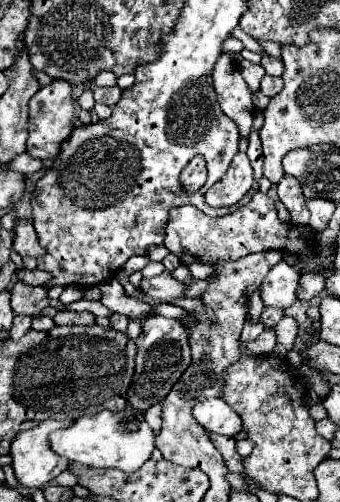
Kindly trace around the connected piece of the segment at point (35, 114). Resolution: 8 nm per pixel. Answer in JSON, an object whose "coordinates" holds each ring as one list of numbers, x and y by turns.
{"coordinates":[[54,80,52,84,40,88,32,100,30,100,30,138,28,138,28,154,32,154,34,158,40,160,54,160,58,156,60,144,70,136,70,132,74,130,74,118,76,118,76,100,72,98,74,92,74,84,70,84,68,80]]}

